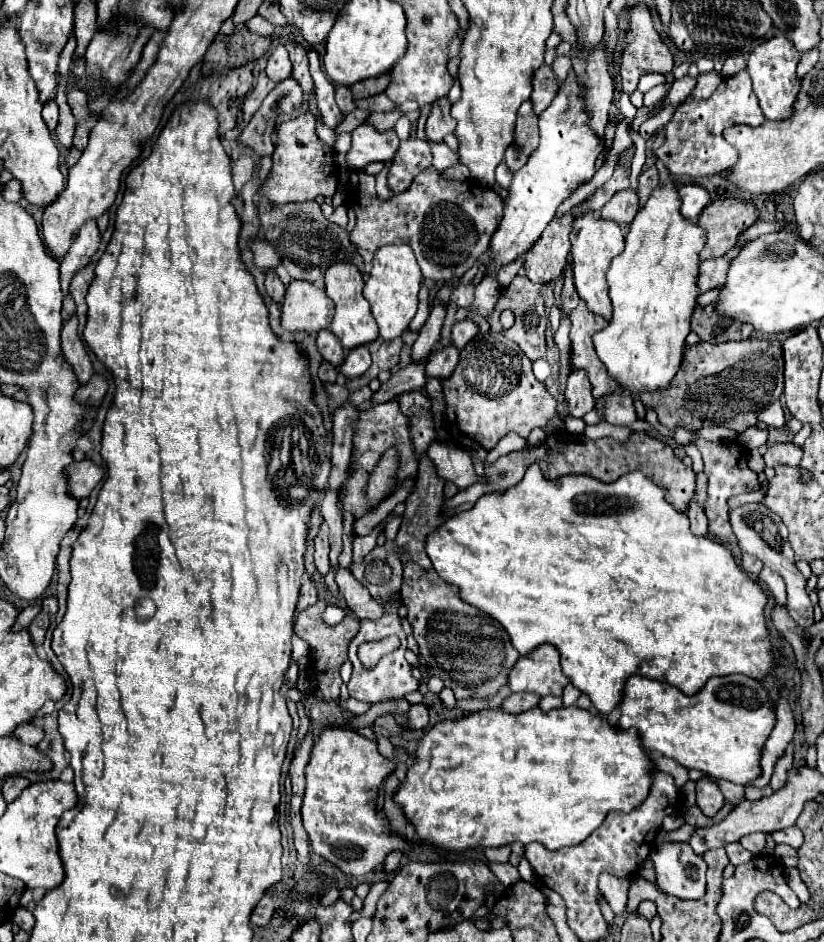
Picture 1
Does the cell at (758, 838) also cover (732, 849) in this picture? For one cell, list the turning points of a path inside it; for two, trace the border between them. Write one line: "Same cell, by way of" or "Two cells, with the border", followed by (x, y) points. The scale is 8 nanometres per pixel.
Two cells, with the border (740, 842), (741, 845), (743, 845), (743, 847), (745, 847), (747, 851), (753, 853), (755, 857)

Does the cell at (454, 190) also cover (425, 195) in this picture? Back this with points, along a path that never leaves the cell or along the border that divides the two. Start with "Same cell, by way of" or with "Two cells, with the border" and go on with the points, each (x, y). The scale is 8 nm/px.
Same cell, by way of (440, 196)

